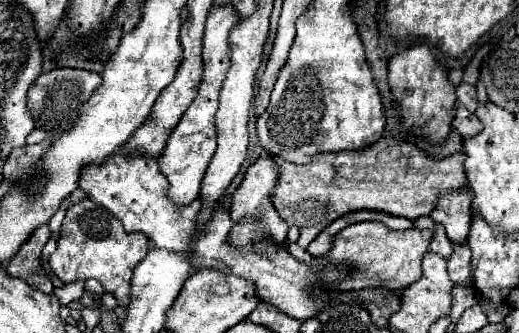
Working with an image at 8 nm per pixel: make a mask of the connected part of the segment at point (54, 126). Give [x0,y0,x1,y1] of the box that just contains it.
[28,69,102,137]

